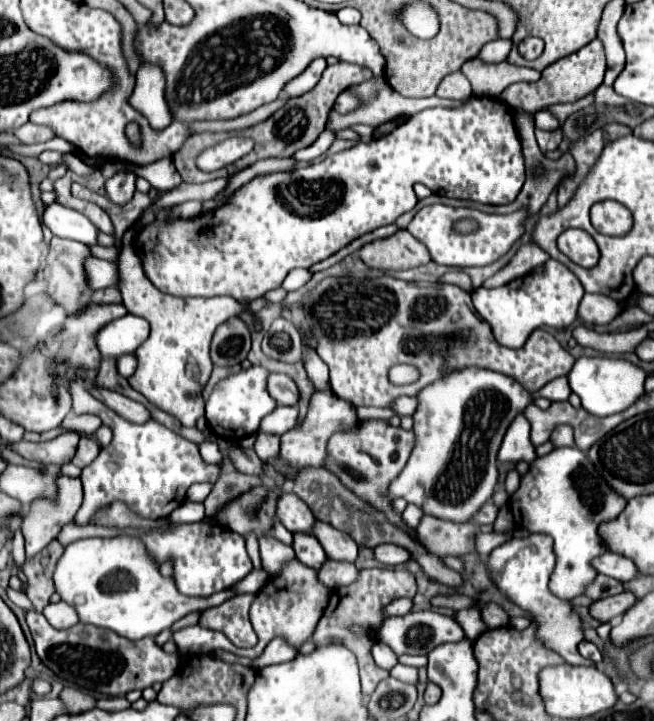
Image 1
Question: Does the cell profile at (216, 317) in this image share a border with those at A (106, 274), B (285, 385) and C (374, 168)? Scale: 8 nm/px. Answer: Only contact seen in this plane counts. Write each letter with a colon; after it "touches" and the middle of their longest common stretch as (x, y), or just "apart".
A: touches (119, 275)
B: apart
C: touches (180, 296)

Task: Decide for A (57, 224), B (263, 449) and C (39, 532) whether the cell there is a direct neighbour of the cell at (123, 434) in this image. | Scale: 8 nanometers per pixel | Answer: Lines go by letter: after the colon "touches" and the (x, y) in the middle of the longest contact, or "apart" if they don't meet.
A: apart
B: apart
C: touches (81, 500)

